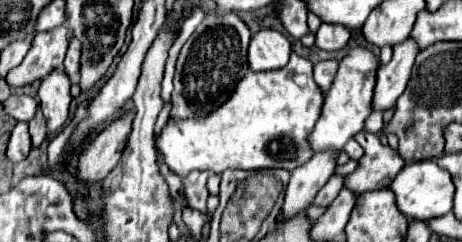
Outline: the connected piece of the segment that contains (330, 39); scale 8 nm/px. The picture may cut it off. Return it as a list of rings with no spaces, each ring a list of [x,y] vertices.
[[[323,23],[319,27],[319,31],[315,33],[317,37],[317,47],[325,49],[325,51],[339,51],[343,49],[349,39],[351,39],[351,31],[341,27],[341,25],[331,25],[331,23]]]

